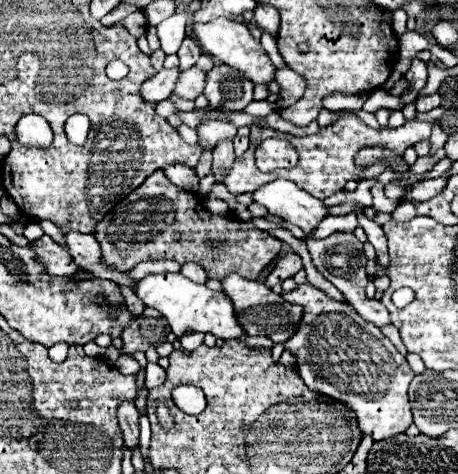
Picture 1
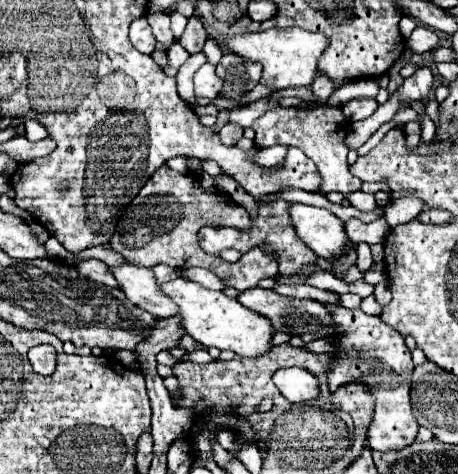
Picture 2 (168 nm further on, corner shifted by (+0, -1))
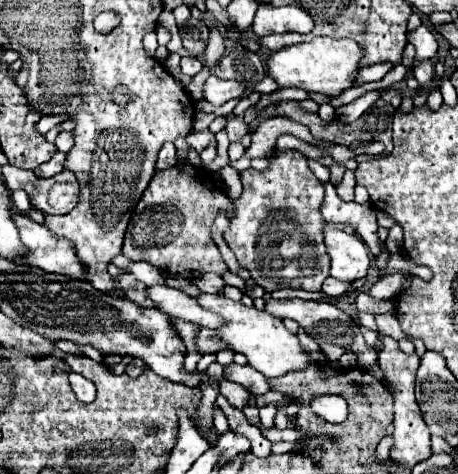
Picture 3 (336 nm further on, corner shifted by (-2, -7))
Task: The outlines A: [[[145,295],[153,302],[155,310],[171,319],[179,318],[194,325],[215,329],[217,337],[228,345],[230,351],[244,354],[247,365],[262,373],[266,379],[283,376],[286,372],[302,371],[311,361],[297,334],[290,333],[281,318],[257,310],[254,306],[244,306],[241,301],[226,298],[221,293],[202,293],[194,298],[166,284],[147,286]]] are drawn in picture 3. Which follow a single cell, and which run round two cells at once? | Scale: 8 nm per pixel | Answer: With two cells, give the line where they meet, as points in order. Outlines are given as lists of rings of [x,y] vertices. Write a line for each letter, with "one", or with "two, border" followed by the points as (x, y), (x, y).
A: two, border (195, 298), (201, 307), (212, 311), (222, 320), (214, 328)

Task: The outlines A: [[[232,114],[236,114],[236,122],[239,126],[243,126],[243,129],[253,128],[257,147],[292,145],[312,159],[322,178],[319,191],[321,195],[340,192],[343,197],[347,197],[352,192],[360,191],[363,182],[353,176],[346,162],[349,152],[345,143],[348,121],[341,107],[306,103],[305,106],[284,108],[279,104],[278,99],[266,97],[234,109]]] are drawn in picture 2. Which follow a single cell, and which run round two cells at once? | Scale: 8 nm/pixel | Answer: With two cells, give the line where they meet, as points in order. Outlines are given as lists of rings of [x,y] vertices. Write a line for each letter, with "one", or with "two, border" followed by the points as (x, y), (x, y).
A: one

